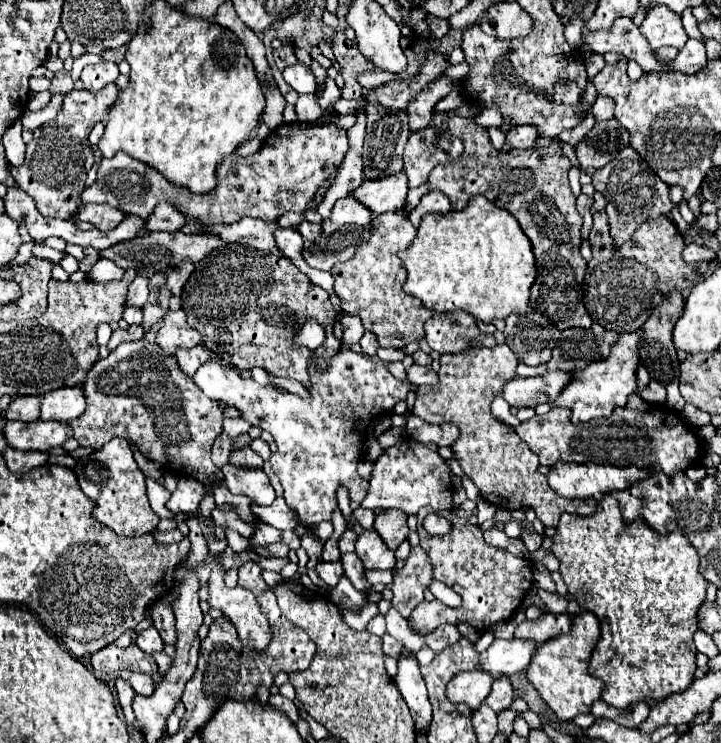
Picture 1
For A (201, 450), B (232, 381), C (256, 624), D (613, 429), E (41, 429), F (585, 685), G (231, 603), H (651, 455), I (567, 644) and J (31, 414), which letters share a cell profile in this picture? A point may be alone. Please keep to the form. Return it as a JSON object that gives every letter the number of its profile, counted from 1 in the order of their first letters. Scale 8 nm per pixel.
{"A":1,"B":2,"C":3,"D":4,"E":5,"F":6,"G":3,"H":4,"I":6,"J":7}

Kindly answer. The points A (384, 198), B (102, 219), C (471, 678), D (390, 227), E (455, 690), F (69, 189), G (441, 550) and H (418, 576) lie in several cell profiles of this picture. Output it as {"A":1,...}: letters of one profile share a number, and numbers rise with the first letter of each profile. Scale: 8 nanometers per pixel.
{"A":1,"B":2,"C":3,"D":4,"E":3,"F":5,"G":6,"H":7}

